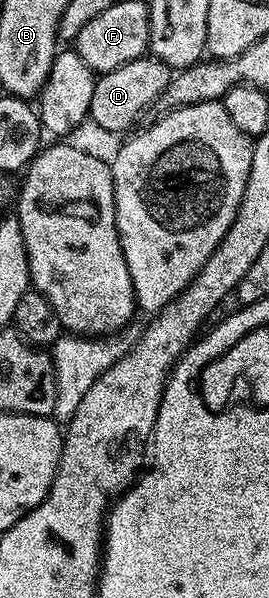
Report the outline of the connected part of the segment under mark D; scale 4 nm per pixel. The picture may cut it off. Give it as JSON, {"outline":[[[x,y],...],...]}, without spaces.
{"outline":[[[143,57],[120,65],[120,69],[103,71],[95,78],[92,89],[92,105],[88,116],[89,122],[95,123],[102,131],[129,132],[134,122],[149,109],[153,103],[161,100],[172,78],[171,68],[153,57]]]}

